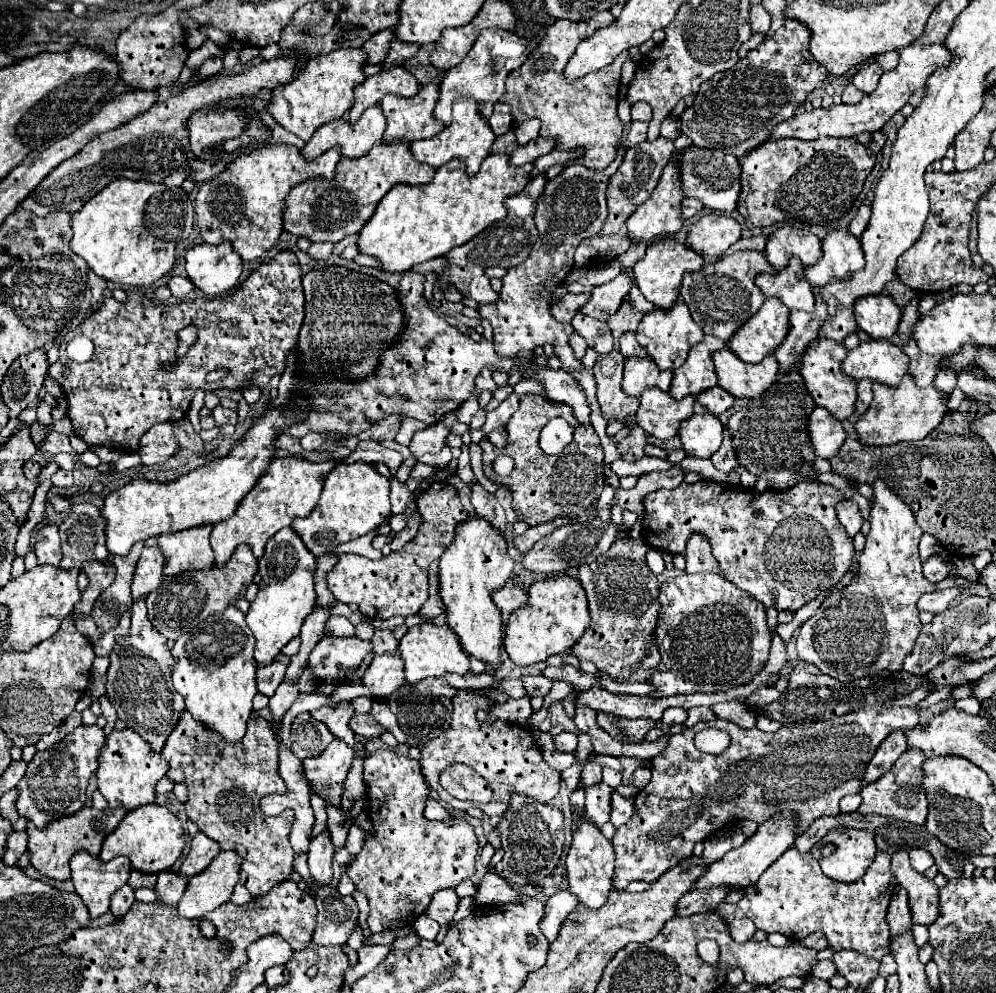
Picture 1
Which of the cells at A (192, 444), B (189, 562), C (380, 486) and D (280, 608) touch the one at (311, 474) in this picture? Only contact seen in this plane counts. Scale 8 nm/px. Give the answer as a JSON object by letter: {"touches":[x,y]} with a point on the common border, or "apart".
{"A":"apart","B":{"touches":[211,546]},"C":{"touches":[318,499]},"D":{"touches":[272,537]}}

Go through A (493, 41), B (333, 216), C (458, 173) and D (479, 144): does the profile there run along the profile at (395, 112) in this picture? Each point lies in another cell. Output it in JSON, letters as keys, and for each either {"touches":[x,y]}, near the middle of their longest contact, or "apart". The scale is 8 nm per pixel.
{"A":{"touches":[435,105]},"B":{"touches":[396,140]},"C":"apart","D":{"touches":[428,137]}}

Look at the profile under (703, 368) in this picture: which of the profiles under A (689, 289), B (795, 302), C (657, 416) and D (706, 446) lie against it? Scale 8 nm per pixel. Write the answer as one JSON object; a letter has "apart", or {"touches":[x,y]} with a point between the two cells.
{"A":{"touches":[716,336]},"B":"apart","C":{"touches":[681,398]},"D":"apart"}

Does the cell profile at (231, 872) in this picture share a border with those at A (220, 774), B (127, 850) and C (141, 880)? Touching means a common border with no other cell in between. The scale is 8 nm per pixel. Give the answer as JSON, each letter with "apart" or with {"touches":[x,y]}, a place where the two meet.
{"A":{"touches":[239,870]},"B":"apart","C":"apart"}

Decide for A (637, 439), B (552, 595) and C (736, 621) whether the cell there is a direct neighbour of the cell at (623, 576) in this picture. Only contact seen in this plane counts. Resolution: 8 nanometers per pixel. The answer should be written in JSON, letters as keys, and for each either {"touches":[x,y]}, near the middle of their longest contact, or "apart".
{"A":"apart","B":{"touches":[588,611]},"C":{"touches":[656,616]}}

